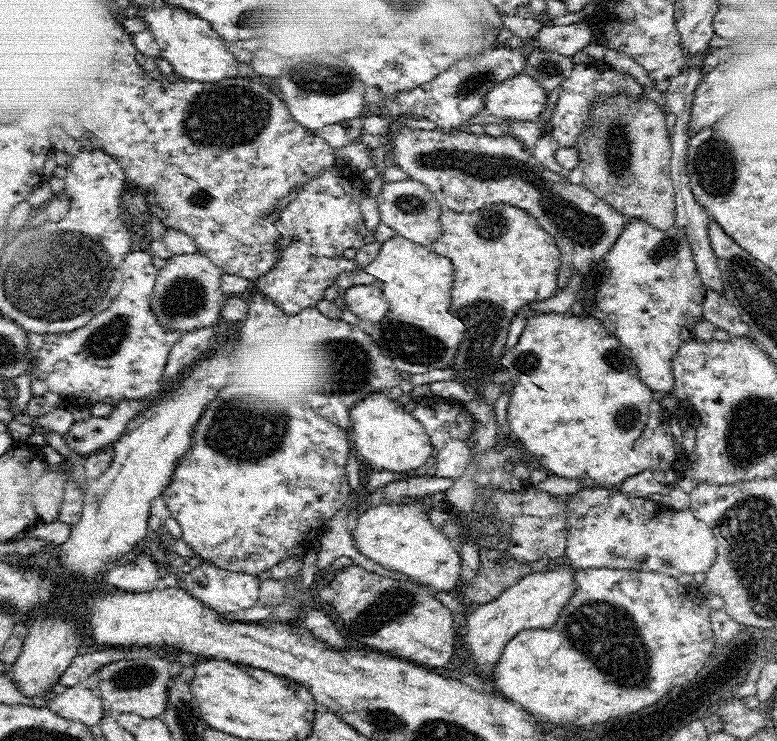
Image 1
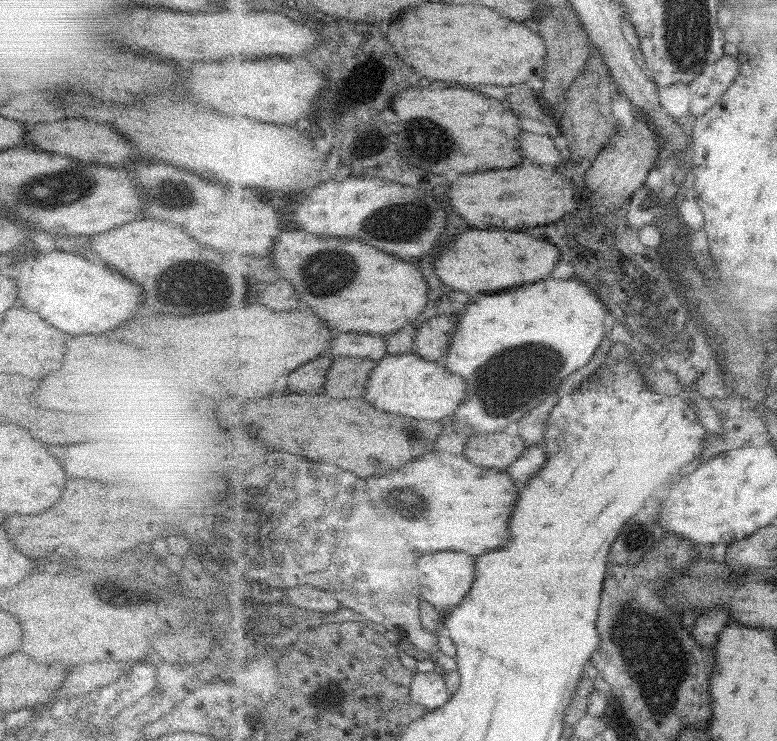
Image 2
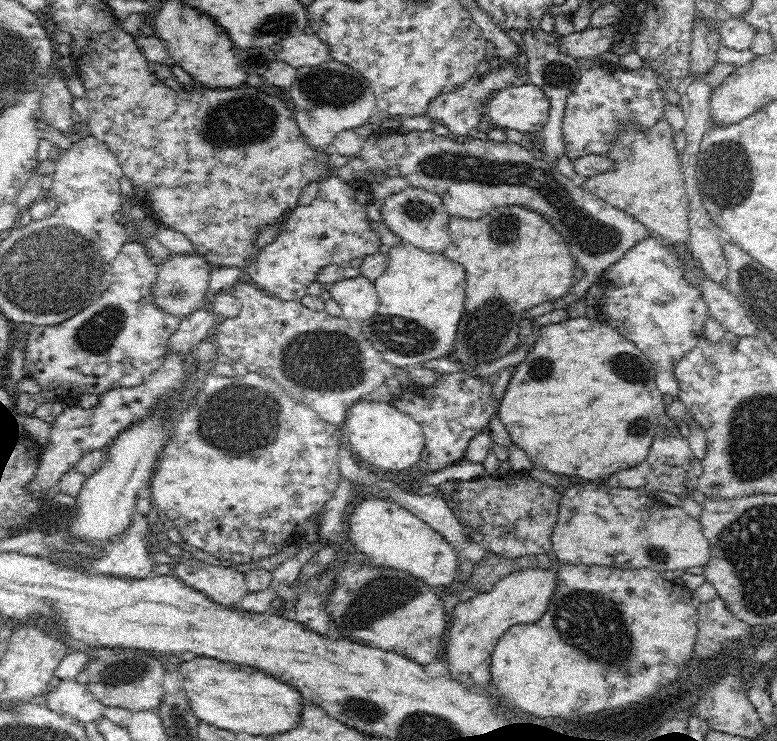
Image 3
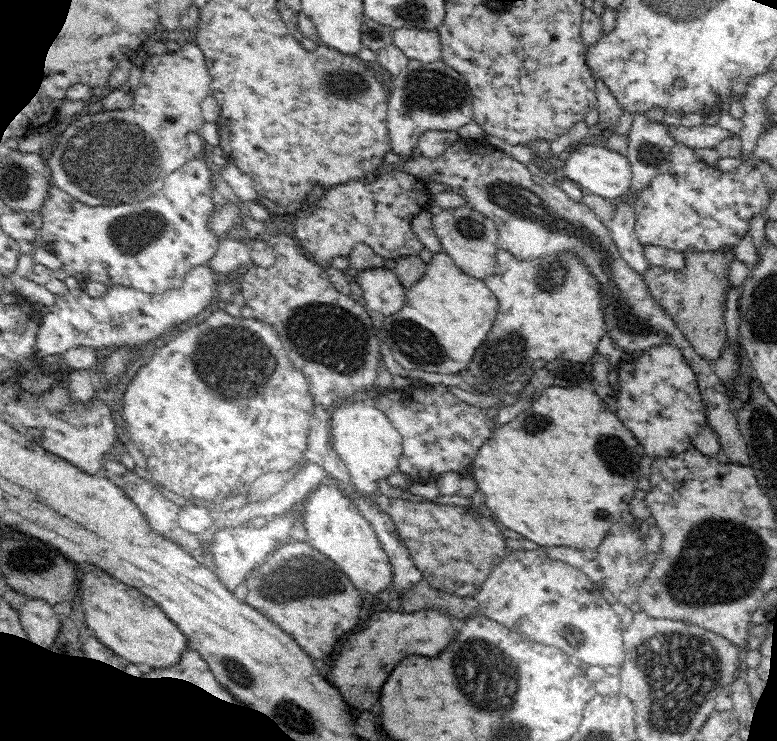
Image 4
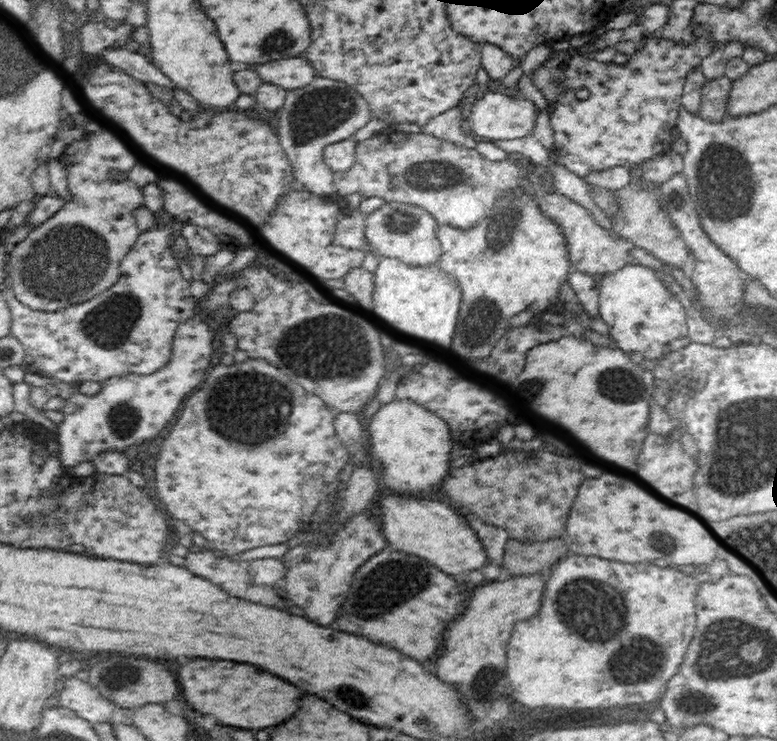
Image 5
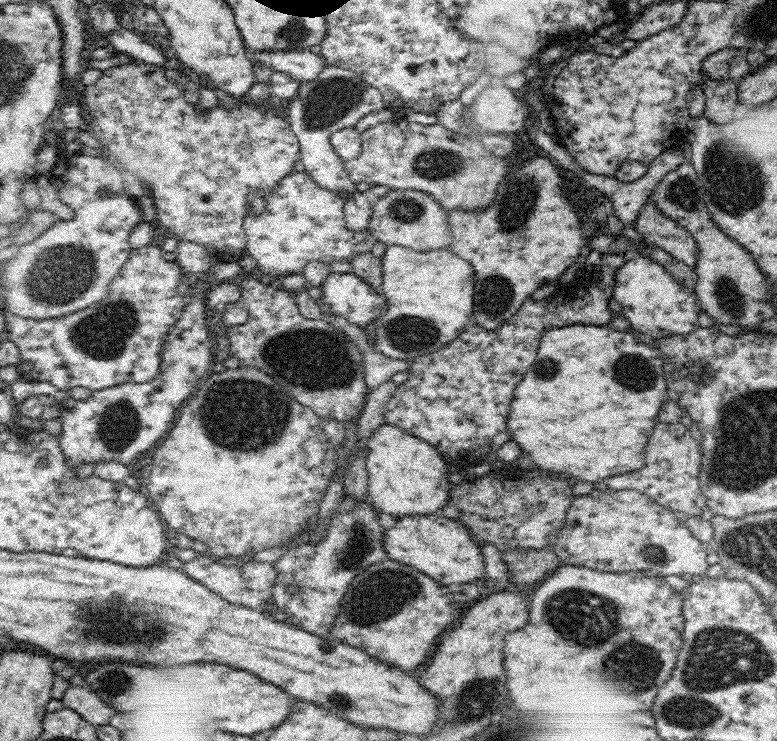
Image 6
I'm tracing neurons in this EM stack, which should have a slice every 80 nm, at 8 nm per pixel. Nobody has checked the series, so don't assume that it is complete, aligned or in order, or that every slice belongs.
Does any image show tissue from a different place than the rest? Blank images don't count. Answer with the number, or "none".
2

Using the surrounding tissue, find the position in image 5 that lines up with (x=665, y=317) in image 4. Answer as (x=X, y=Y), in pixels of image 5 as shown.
(x=619, y=233)

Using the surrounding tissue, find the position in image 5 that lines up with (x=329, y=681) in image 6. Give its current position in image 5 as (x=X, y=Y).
(x=334, y=674)

